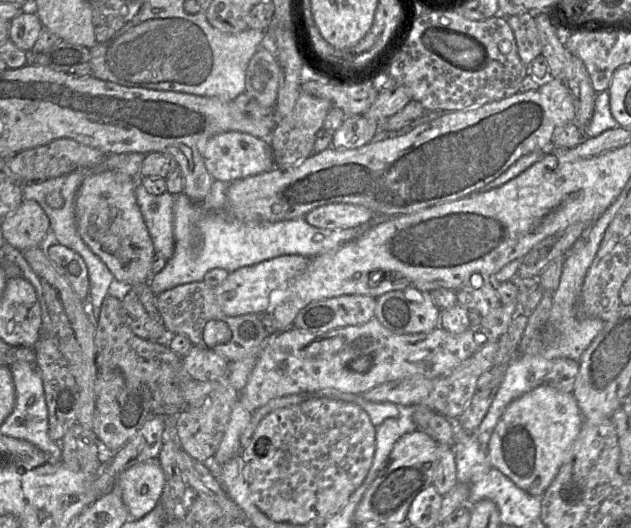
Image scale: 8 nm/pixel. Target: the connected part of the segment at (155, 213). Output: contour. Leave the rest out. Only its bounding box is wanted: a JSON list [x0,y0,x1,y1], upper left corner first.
[135,181,174,260]

